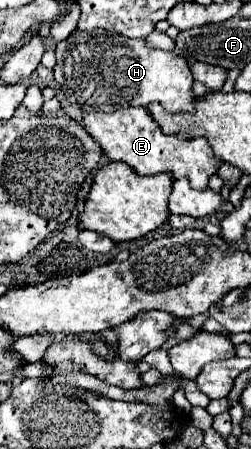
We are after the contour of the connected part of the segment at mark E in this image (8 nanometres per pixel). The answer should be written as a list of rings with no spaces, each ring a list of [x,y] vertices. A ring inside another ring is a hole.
[[[128,107],[114,113],[84,113],[84,127],[100,143],[110,161],[128,163],[138,175],[170,173],[172,179],[186,177],[192,189],[202,191],[208,189],[208,179],[218,175],[222,165],[222,159],[210,151],[206,139],[182,141],[176,135],[164,135],[144,107]]]

